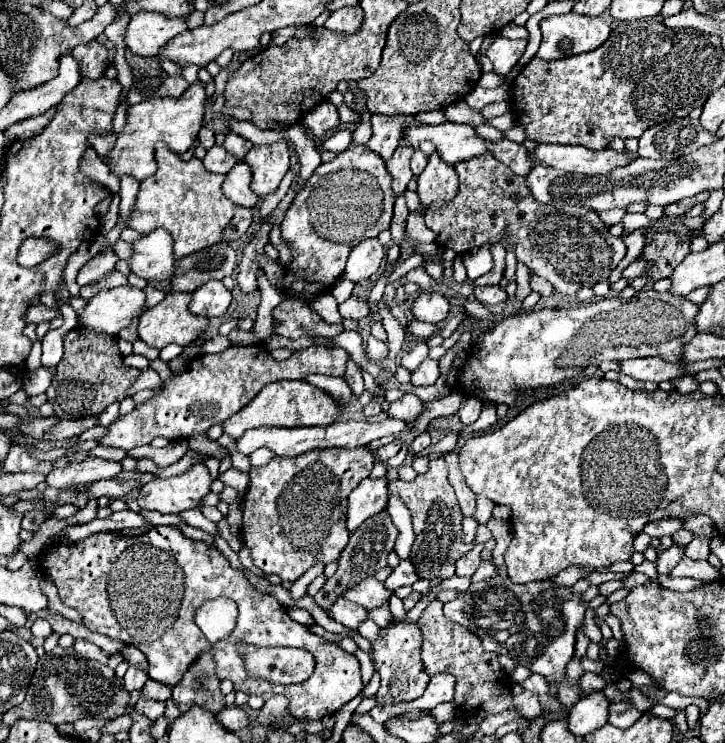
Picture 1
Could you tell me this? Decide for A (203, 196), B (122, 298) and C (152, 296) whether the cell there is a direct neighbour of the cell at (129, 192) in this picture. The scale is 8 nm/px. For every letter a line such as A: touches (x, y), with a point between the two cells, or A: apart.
A: touches (132, 204)
B: apart
C: apart

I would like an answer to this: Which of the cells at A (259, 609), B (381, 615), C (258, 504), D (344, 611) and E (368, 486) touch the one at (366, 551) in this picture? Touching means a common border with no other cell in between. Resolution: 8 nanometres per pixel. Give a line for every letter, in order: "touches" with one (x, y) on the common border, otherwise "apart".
A: apart
B: apart
C: touches (344, 546)
D: touches (333, 603)
E: touches (365, 520)

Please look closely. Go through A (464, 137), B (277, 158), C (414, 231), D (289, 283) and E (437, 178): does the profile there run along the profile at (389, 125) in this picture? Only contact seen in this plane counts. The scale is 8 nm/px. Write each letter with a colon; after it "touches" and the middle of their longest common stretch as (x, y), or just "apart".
A: touches (402, 130)
B: apart
C: apart
D: touches (376, 154)
E: apart

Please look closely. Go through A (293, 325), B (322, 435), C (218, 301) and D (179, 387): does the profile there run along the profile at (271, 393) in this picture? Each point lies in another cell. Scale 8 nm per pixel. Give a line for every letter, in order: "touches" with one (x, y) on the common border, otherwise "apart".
A: apart
B: touches (286, 427)
C: apart
D: touches (258, 392)

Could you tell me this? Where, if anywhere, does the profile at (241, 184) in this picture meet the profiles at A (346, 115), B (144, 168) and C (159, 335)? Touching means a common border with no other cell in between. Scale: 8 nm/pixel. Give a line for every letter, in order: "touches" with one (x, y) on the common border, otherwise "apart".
A: apart
B: apart
C: apart

